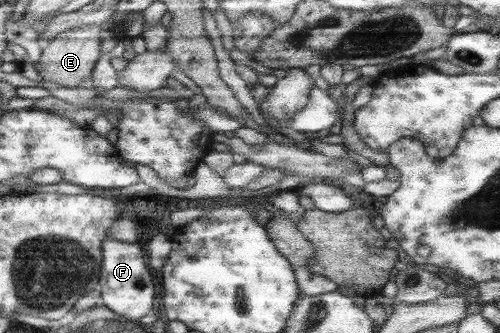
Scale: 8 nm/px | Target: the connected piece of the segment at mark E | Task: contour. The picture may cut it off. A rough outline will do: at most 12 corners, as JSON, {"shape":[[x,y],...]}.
{"shape":[[81,26],[43,45],[43,81],[83,87],[102,58],[105,33]]}

